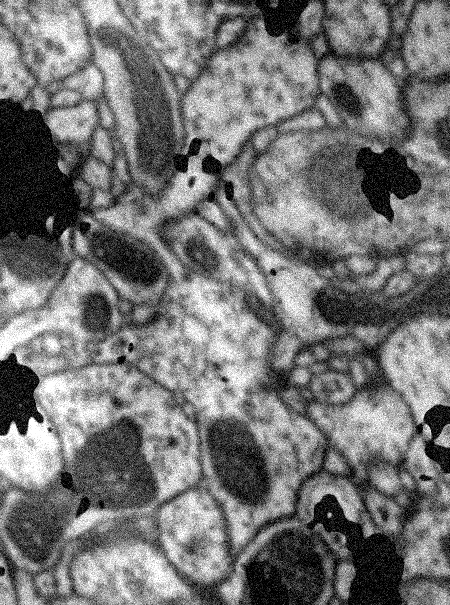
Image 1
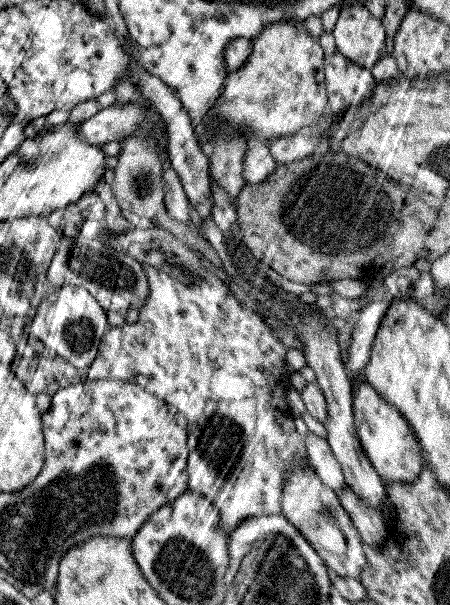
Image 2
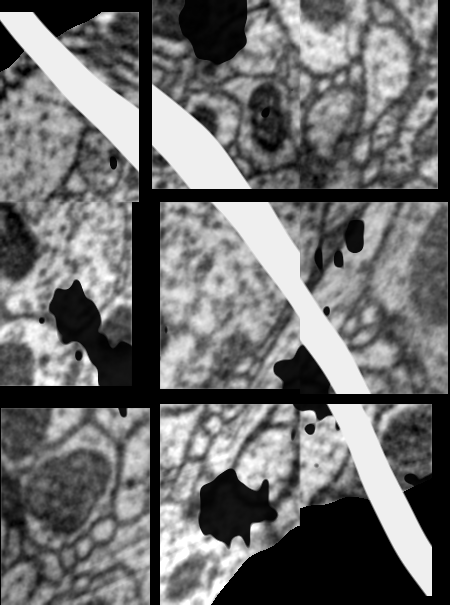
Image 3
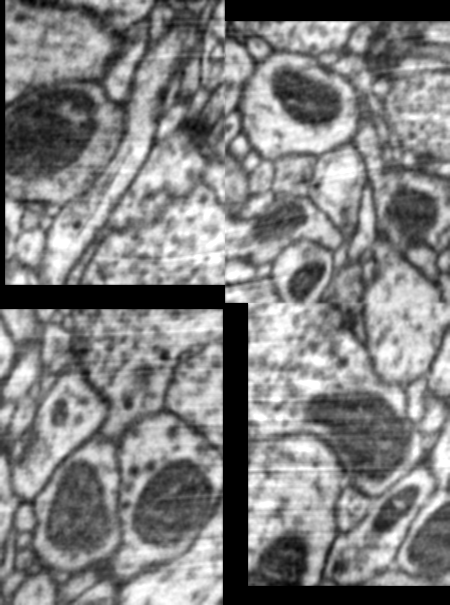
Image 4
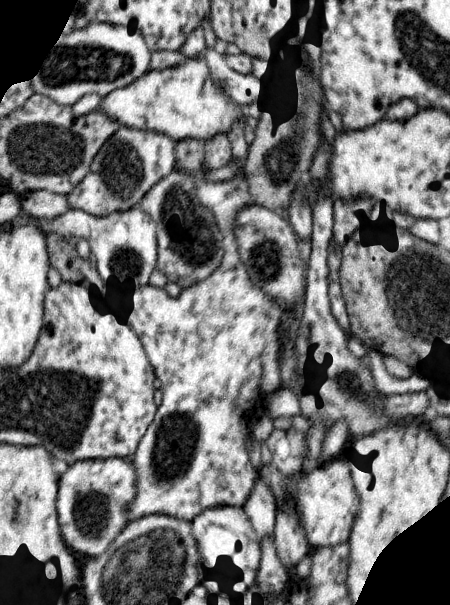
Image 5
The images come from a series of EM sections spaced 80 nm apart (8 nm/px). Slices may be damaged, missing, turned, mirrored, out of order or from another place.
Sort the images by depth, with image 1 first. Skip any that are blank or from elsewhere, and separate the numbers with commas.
1, 5, 2, 3, 4

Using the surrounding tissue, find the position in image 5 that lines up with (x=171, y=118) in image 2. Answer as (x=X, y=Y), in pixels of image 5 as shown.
(x=321, y=131)

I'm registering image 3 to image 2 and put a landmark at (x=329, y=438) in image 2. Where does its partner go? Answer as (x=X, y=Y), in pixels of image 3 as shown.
(x=215, y=436)

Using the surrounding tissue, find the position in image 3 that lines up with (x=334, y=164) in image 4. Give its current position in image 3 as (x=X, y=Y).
(x=272, y=31)

